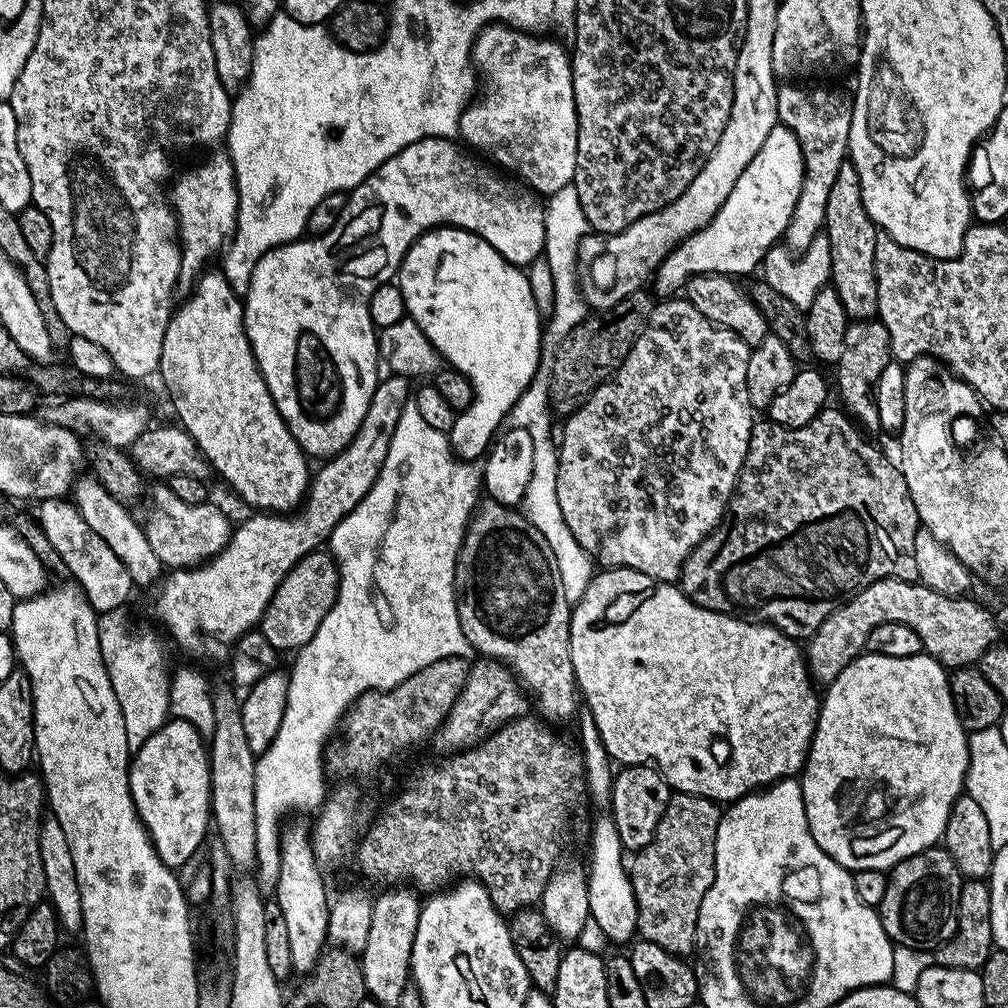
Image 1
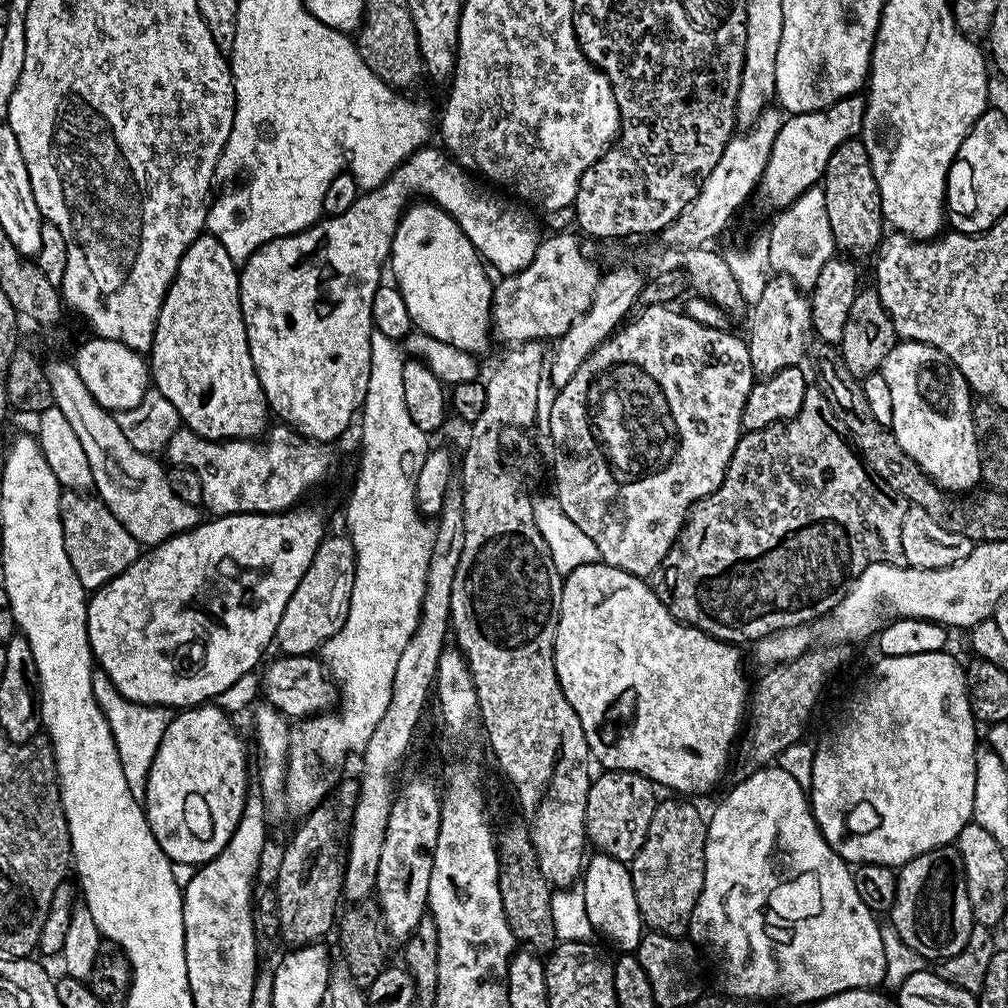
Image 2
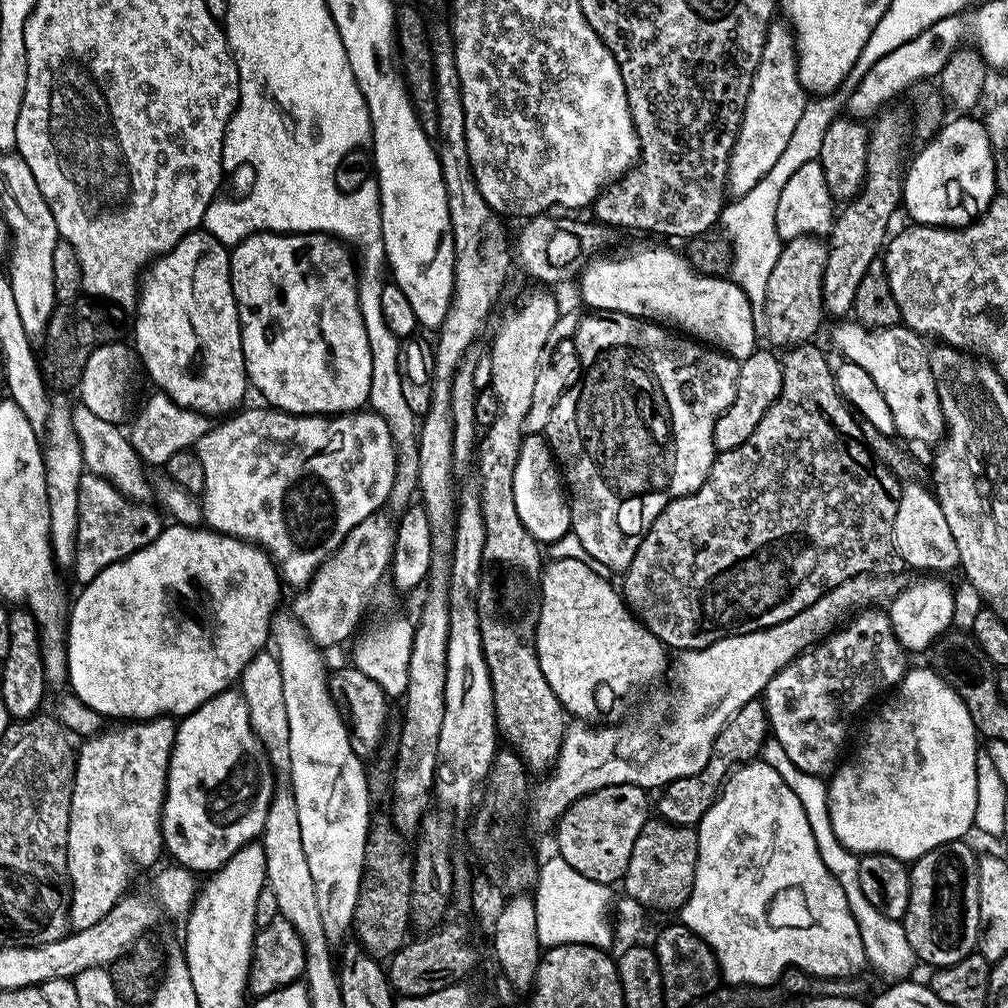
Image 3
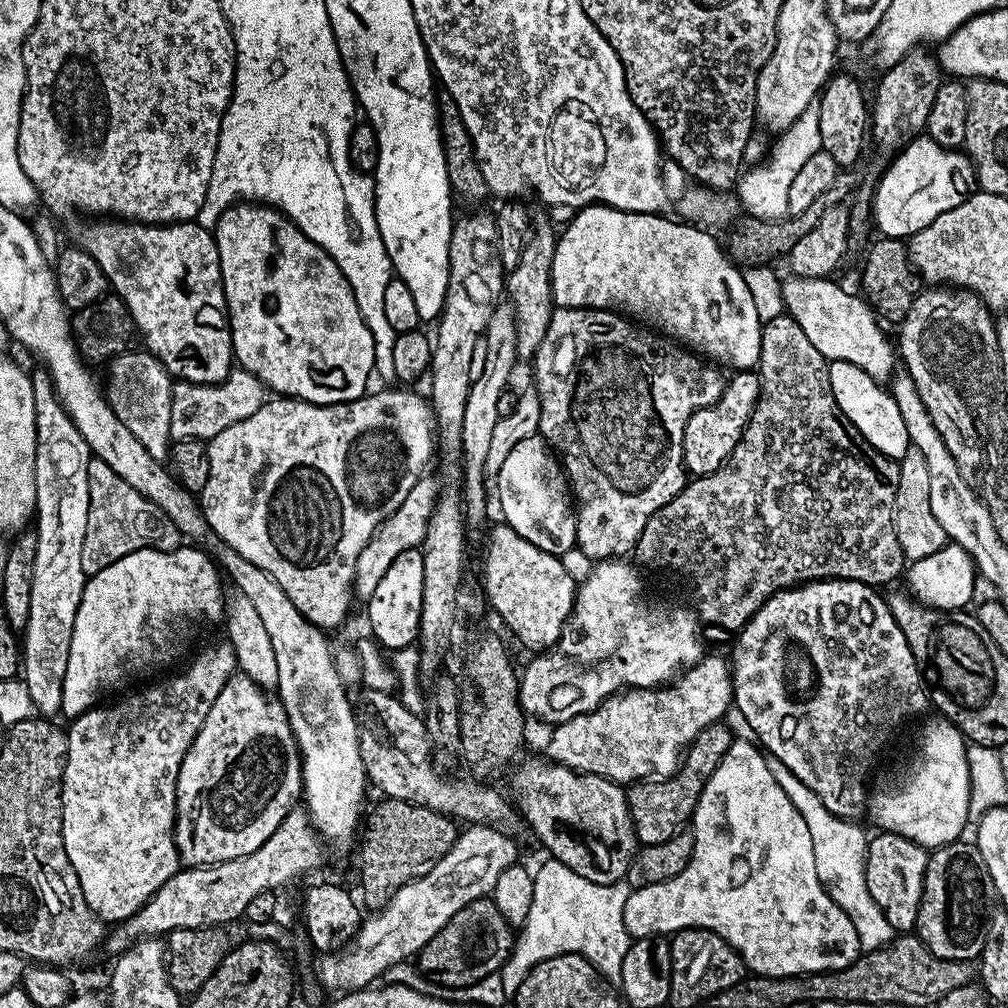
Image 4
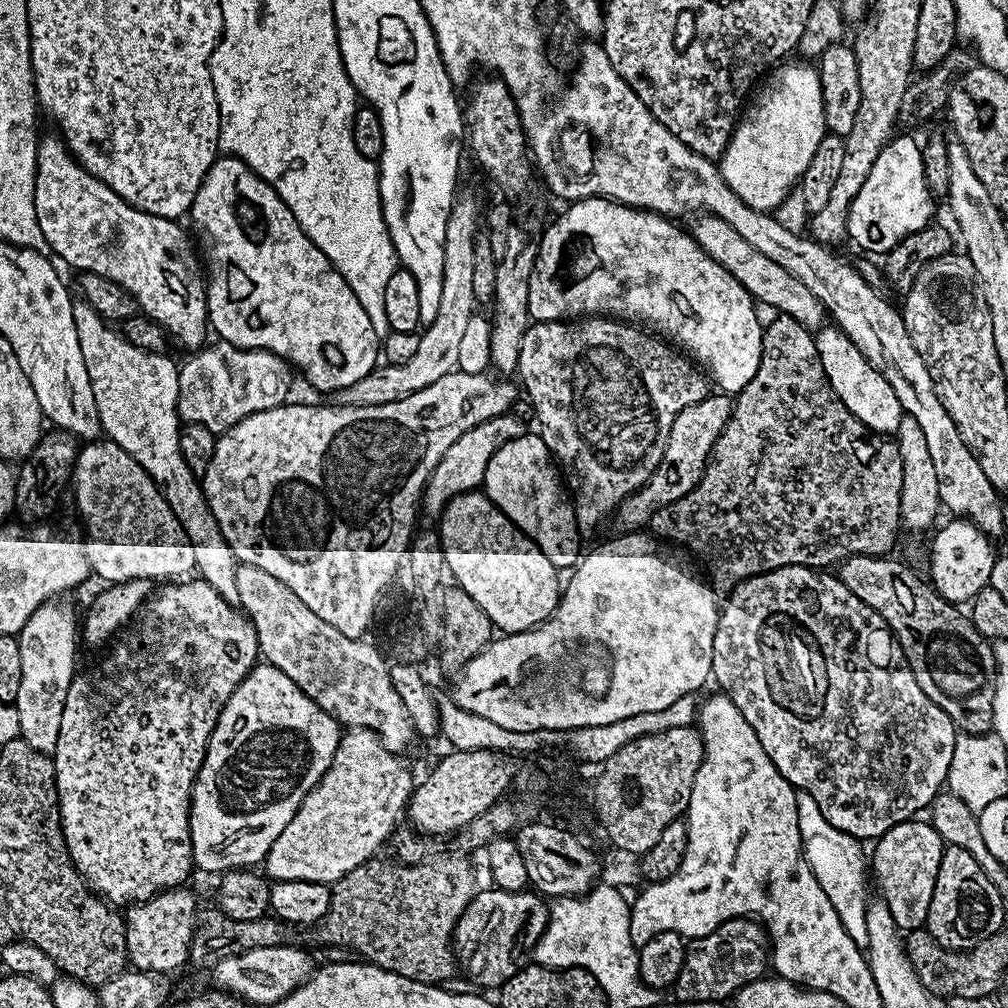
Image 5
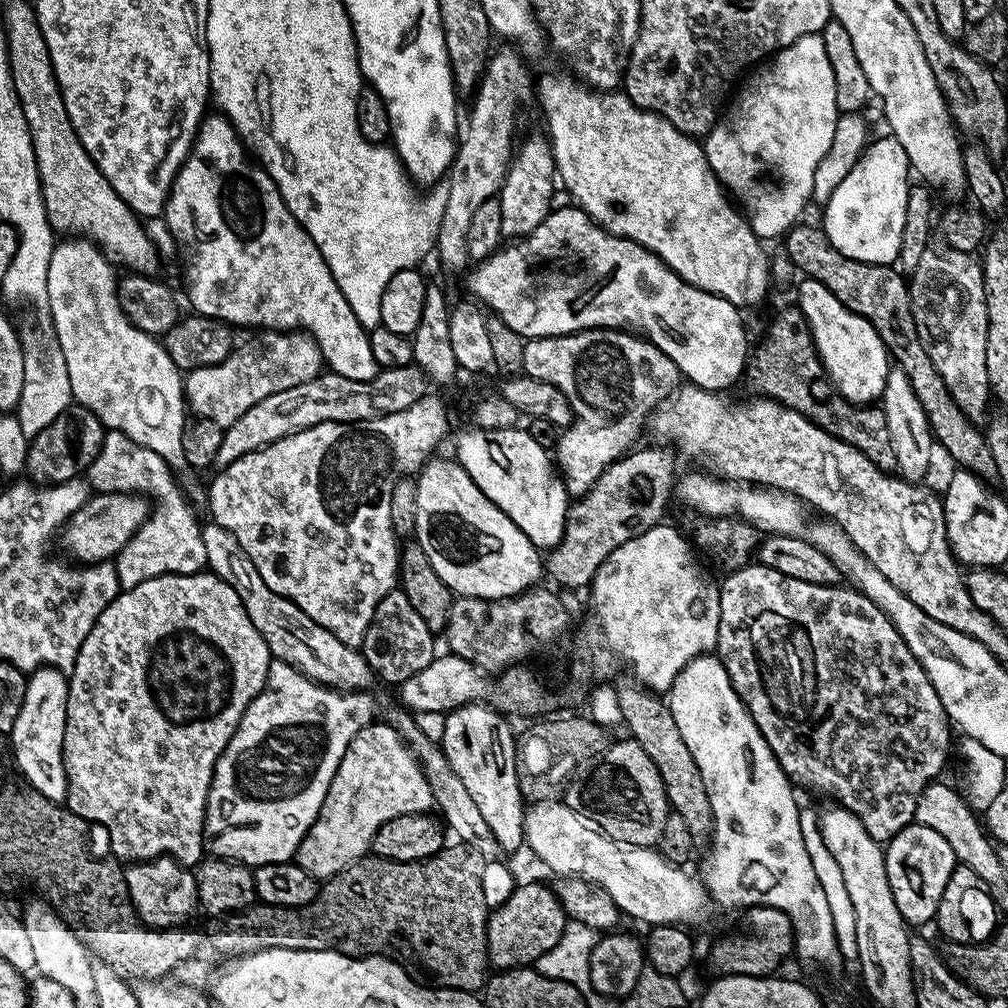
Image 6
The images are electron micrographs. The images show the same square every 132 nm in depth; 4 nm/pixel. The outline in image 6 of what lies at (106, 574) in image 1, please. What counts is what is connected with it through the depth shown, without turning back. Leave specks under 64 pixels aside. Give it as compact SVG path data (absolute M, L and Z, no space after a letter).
M105 431L98 458L86 469L86 479L96 492L126 492L154 501L148 520L114 557L121 589L133 588L155 576L189 576L191 572L205 571L208 559L202 542L201 521L196 521L193 505L177 473L161 456L154 454L154 450L138 446L138 442L121 432Z

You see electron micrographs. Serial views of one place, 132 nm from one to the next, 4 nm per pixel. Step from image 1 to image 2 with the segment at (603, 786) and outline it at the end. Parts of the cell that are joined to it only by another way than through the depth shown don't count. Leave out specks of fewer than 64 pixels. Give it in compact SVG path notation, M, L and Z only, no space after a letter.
M595 853L585 863L580 889L585 899L586 916L590 920L593 931L613 940L612 944L619 949L619 953L635 953L644 933L644 923L634 895L629 865L604 853Z

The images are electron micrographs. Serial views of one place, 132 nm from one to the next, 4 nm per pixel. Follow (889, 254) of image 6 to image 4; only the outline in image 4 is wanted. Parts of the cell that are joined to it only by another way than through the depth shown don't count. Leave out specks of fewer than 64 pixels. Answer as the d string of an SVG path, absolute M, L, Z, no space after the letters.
M920 134L920 137L917 135L915 138L909 139L905 143L904 147L900 149L899 152L895 153L892 165L884 172L884 177L881 178L877 184L874 184L874 195L870 201L870 216L874 221L874 228L877 228L879 235L884 238L910 238L918 230L922 230L926 226L930 226L930 222L934 222L934 218L938 218L942 214L946 214L950 210L954 210L959 206L959 204L968 200L972 193L975 191L975 168L972 165L972 161L969 160L967 153L957 149L948 149L948 148L939 148L933 140L929 140L927 135Z

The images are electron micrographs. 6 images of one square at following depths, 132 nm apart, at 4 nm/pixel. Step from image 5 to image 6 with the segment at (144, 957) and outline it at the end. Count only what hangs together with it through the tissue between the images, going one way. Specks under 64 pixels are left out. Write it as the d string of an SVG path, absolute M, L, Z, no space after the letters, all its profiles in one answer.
M156 856L153 860L129 863L124 868L124 877L132 904L140 915L140 921L149 928L163 930L184 926L191 921L188 919L198 912L200 899L195 871L185 868L170 856Z

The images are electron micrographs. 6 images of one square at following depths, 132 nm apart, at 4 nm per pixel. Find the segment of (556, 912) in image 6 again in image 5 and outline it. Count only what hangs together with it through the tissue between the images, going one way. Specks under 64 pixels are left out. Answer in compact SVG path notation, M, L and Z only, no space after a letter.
M495 886L479 889L455 926L453 952L456 955L457 963L461 967L466 966L466 976L472 983L484 988L498 990L520 968L527 965L532 948L538 938L545 932L547 925L548 904L539 893L532 890L522 892L502 891L501 888Z

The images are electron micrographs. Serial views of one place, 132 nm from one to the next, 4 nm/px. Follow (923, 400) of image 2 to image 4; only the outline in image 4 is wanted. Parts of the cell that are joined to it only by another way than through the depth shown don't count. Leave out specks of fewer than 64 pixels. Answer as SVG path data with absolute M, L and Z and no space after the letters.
M789 275L789 280L785 279L780 286L780 293L784 299L784 307L787 315L794 318L794 322L798 322L798 326L802 326L802 331L806 334L806 338L810 338L810 342L818 350L818 354L822 354L824 359L831 362L833 360L845 360L854 366L858 366L862 370L866 370L866 374L870 374L870 378L874 378L878 382L884 382L893 375L892 367L897 367L898 356L894 351L894 344L884 337L881 321L878 319L876 312L859 295L853 294L849 289L845 288L843 283L837 282L832 278L821 278L819 276L798 276Z

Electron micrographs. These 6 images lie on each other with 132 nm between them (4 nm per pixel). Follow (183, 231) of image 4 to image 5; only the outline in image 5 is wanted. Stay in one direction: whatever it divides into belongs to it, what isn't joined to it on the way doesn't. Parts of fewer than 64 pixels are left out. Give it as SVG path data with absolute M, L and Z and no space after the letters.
M56 134L41 135L36 146L34 214L38 214L38 230L42 230L42 238L46 238L53 257L61 256L80 272L102 274L102 278L118 282L118 286L135 298L137 309L154 323L162 325L175 343L177 340L187 350L205 347L207 336L210 336L208 289L202 260L196 257L191 238L176 225L179 223L175 219L143 212L125 202L113 188L87 172Z

